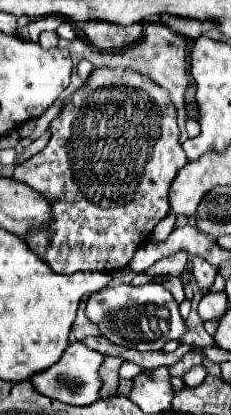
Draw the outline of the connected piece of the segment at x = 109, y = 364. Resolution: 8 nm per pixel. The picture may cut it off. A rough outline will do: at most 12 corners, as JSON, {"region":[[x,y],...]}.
{"region":[[104,356],[100,398],[116,394],[122,360]]}

